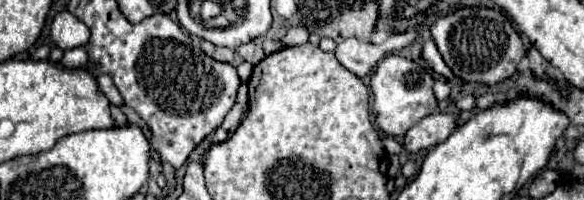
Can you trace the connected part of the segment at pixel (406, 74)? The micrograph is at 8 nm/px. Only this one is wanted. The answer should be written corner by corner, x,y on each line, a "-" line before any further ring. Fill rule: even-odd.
389,54
379,64
371,76
371,92
373,92
373,112
377,116
377,124
389,136
405,136
409,128
413,128
425,116
437,112
437,102
433,96
433,76
421,64
411,62
403,56

